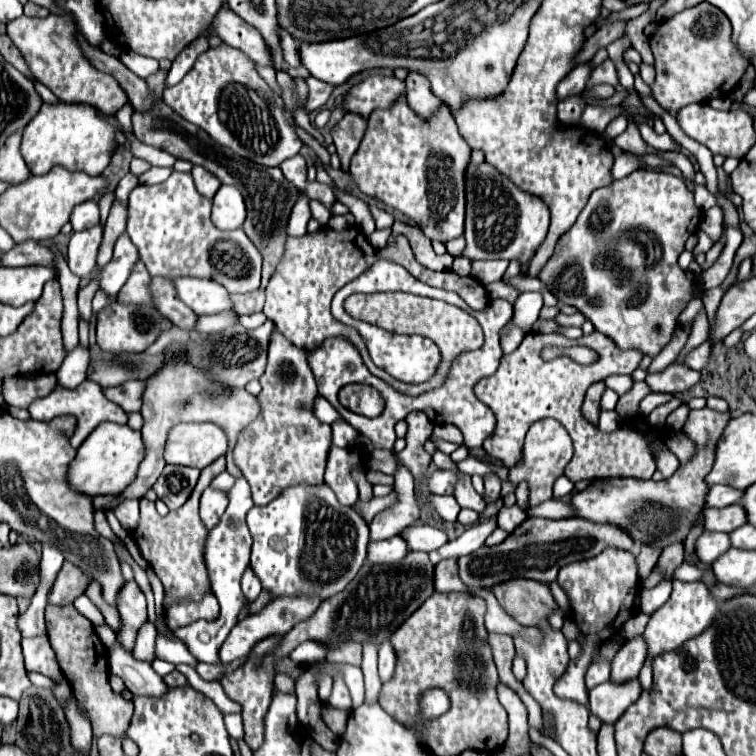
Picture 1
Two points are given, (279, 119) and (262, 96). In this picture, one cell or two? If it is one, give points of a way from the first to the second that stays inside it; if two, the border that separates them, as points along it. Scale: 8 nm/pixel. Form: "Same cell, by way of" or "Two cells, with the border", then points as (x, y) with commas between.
Same cell, by way of (272, 106)

